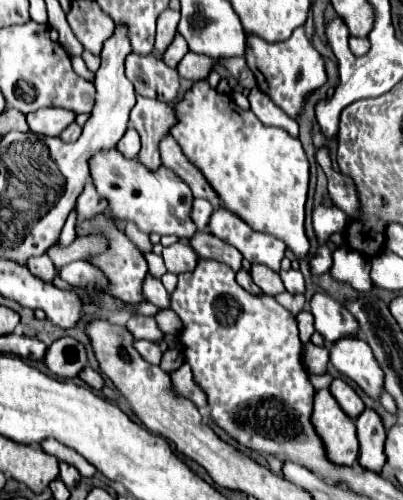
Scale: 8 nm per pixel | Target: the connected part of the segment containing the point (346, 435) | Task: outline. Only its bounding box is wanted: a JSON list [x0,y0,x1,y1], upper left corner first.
[312,389,360,465]

